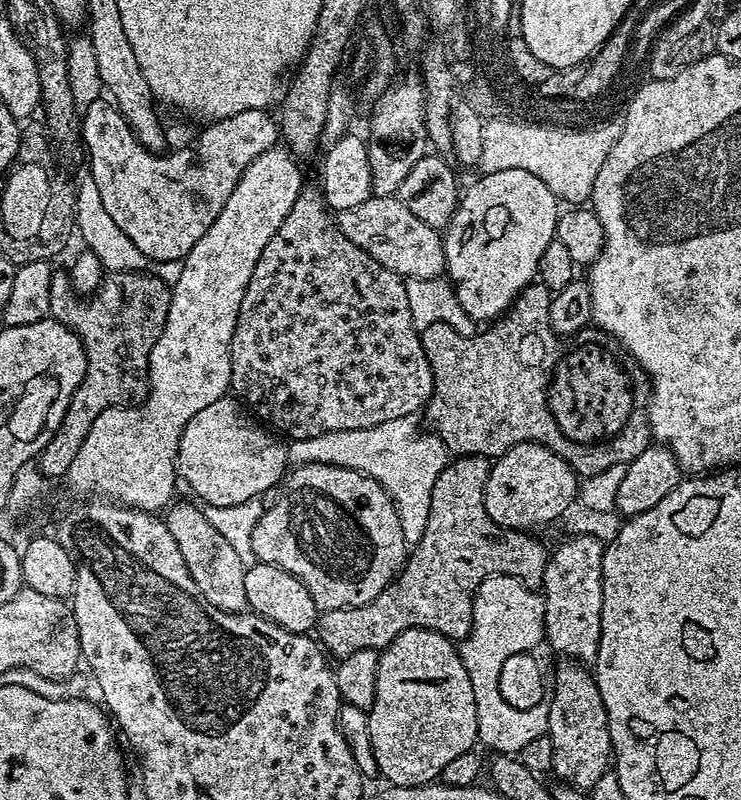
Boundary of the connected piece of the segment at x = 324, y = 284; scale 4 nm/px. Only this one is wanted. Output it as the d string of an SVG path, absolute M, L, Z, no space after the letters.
M306 186L298 194L294 206L290 206L290 214L282 218L282 226L274 230L274 238L266 242L266 250L262 250L262 258L258 258L258 266L254 266L254 274L250 274L246 294L242 294L242 306L238 310L238 322L234 326L232 335L231 391L237 392L235 395L249 409L252 407L251 411L265 425L271 426L277 433L285 432L280 434L292 440L301 440L318 438L318 434L326 434L334 430L362 430L370 426L378 426L382 422L394 422L394 418L416 416L419 408L421 411L431 398L433 386L434 378L430 370L430 362L422 350L420 333L413 326L410 318L410 302L406 298L405 277L394 274L394 270L386 270L382 262L374 262L374 258L370 258L366 250L354 246L354 242L350 242L350 238L346 238L346 234L342 234L342 230L336 227L333 213L324 203L323 192L319 187Z

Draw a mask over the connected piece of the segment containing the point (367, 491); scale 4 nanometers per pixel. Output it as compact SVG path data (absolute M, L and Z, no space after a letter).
M301 464L293 467L287 473L279 492L280 497L273 504L269 503L265 507L261 520L254 528L251 555L253 557L256 555L255 559L259 563L278 566L282 570L294 574L294 578L298 578L298 582L302 582L302 586L306 586L306 590L310 590L310 598L314 598L314 606L320 612L366 606L370 602L374 602L374 598L378 598L378 594L382 594L382 590L386 590L386 586L400 575L400 570L404 567L404 561L410 551L410 545L402 538L402 522L398 522L396 503L390 498L388 491L374 478L363 476L362 473L349 468L339 468L333 464Z

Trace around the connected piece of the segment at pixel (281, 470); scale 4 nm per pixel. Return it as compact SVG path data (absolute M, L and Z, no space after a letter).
M232 398L210 402L210 406L198 410L198 414L186 422L186 430L182 430L180 449L176 455L178 476L192 487L194 495L201 496L196 498L205 505L235 506L247 499L263 497L264 492L272 487L275 489L289 471L285 441L273 435L251 415L244 416L243 411L245 409Z

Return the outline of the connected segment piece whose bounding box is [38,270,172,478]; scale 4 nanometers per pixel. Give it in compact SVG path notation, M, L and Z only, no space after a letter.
M148 270L108 272L87 299L78 295L69 280L67 271L53 271L50 278L50 316L72 329L82 342L86 354L86 374L78 390L74 390L74 398L70 398L62 426L40 451L38 467L46 478L67 477L70 462L74 462L86 434L90 434L90 426L94 426L94 418L98 418L102 410L141 404L148 397L150 350L154 350L154 342L158 342L162 334L172 301L170 285Z

